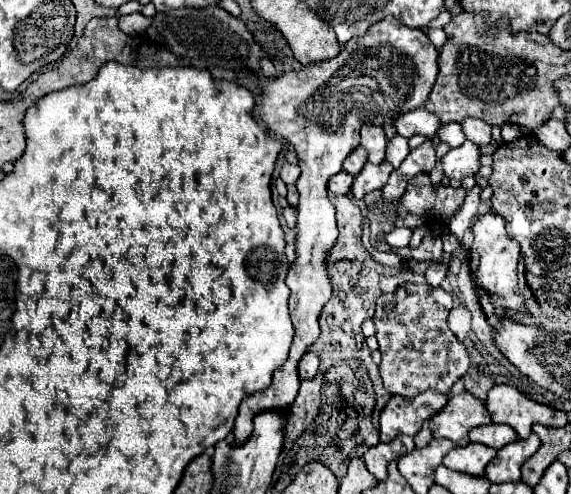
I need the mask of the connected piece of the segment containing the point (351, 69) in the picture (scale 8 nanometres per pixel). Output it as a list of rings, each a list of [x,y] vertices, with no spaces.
[[[384,17],[380,23],[368,27],[364,37],[350,39],[342,45],[340,55],[324,63],[306,65],[300,71],[286,71],[274,81],[248,75],[246,71],[240,73],[240,77],[262,81],[264,99],[262,105],[254,109],[254,117],[264,119],[270,131],[288,139],[298,153],[302,173],[296,181],[300,193],[300,205],[296,209],[296,259],[286,277],[286,285],[290,287],[290,317],[296,335],[290,347],[290,357],[284,363],[284,369],[274,373],[270,387],[242,399],[242,407],[234,423],[236,445],[250,437],[254,415],[276,409],[288,411],[300,387],[298,363],[320,335],[318,317],[332,295],[328,251],[338,239],[334,205],[328,199],[328,179],[342,169],[342,161],[358,147],[362,125],[392,125],[400,115],[426,103],[438,75],[436,57],[438,51],[422,29],[406,27],[396,17]]]

